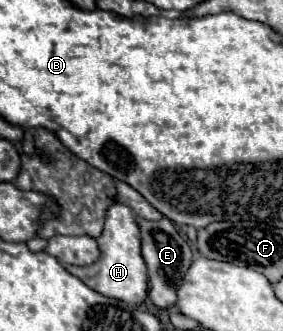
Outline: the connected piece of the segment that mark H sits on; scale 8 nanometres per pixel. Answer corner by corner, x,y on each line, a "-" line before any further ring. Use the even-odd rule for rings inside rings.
115,202
107,208
105,230
97,238
97,244
101,248
101,258
95,264
91,266
67,264
65,268
81,282
85,282
89,288
105,296
131,302
131,304
141,304
147,294
147,264
141,256
141,230
137,228
137,218
129,206
-
87,278
97,278
97,280
87,280

